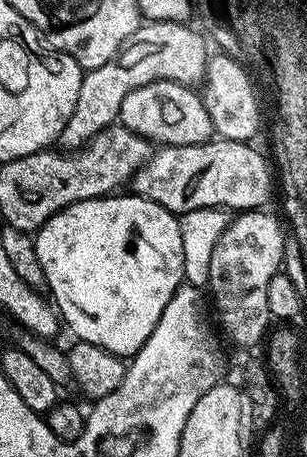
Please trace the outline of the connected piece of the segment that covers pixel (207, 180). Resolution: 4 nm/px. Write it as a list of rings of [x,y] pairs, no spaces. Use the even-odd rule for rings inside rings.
[[[221,137],[189,146],[163,145],[132,177],[131,193],[177,216],[192,216],[196,211],[207,212],[217,208],[225,212],[259,210],[269,205],[268,189],[272,182],[274,186],[274,174],[269,159],[267,162],[254,147]]]

